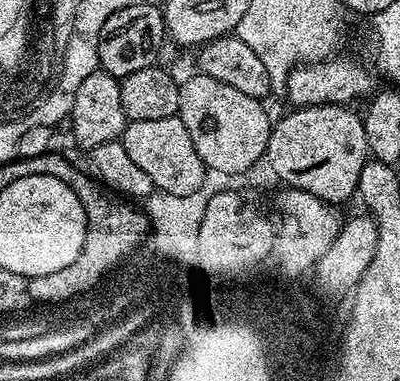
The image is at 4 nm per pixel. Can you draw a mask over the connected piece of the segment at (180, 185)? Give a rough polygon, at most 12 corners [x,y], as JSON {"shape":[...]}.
{"shape":[[177,115],[119,141],[156,190],[193,197],[205,162]]}

